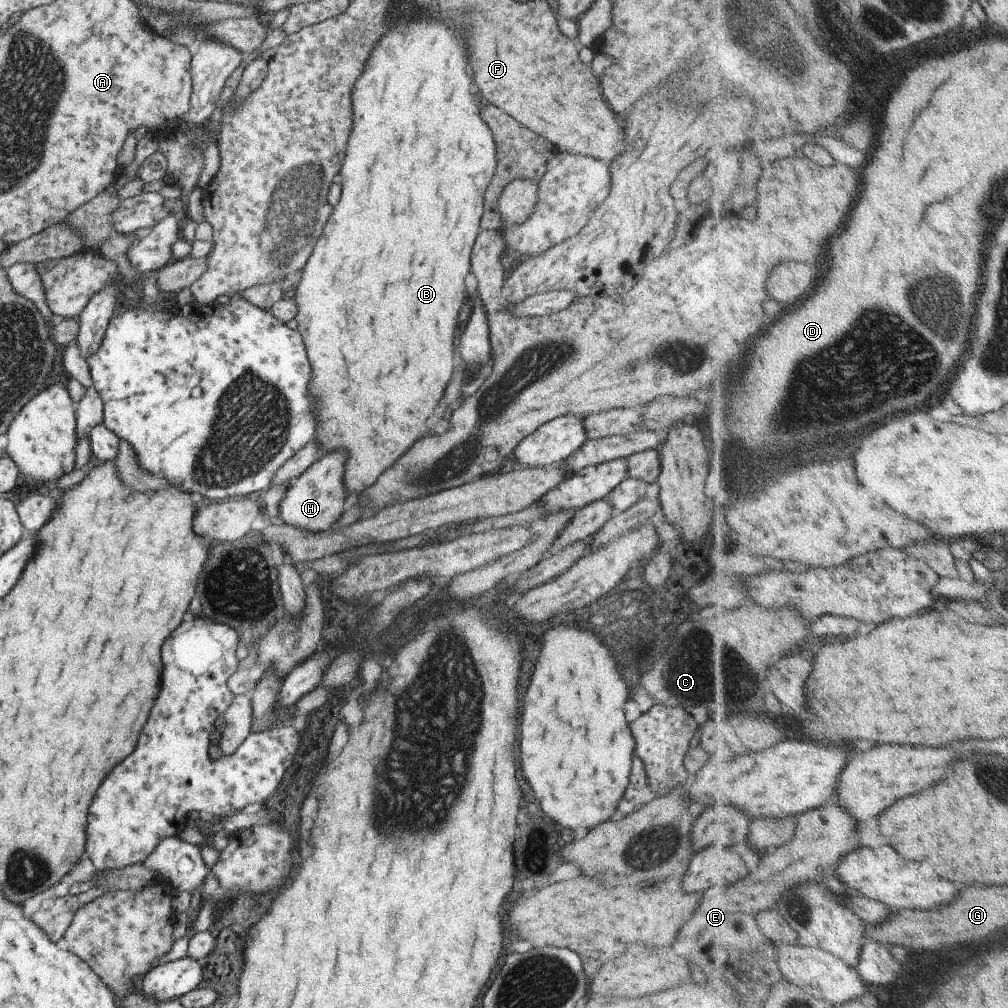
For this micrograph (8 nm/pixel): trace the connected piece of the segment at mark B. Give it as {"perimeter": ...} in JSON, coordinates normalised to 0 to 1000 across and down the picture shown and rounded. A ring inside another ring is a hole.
{"perimeter":[[[392,16],[386,22],[390,24],[382,29],[382,36],[376,40],[376,46],[368,54],[368,62],[364,62],[360,73],[350,83],[350,127],[342,145],[342,161],[338,167],[338,196],[330,204],[330,210],[320,224],[318,236],[305,262],[300,266],[298,276],[292,279],[290,294],[294,311],[291,317],[297,333],[301,335],[301,343],[305,349],[309,375],[307,375],[307,393],[313,401],[313,437],[321,448],[342,448],[342,466],[340,466],[340,482],[343,488],[358,490],[364,482],[368,482],[374,472],[384,466],[404,444],[410,442],[416,435],[424,431],[422,417],[430,411],[439,385],[447,373],[449,361],[449,333],[453,323],[453,312],[461,298],[461,274],[465,270],[465,250],[471,234],[475,232],[475,214],[479,206],[481,186],[492,166],[492,147],[487,139],[486,129],[475,119],[475,111],[467,93],[467,77],[461,71],[463,60],[461,50],[455,46],[453,38],[432,18],[416,16],[402,18],[396,16],[392,24]]]}

